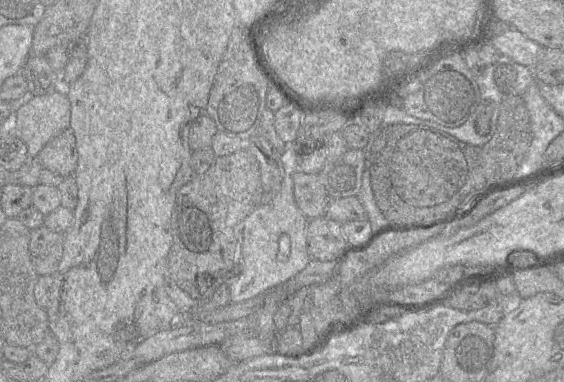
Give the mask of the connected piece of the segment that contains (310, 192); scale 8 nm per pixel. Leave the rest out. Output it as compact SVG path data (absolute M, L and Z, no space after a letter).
M301 171L292 173L295 201L308 218L325 217L330 197L318 174Z

